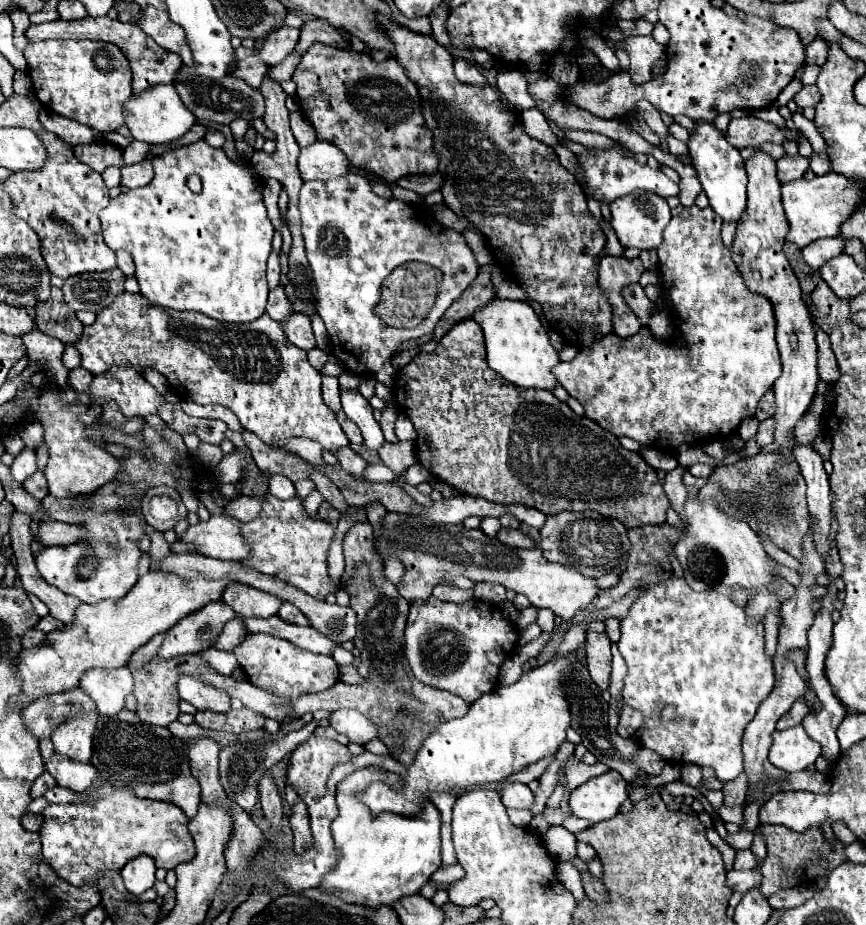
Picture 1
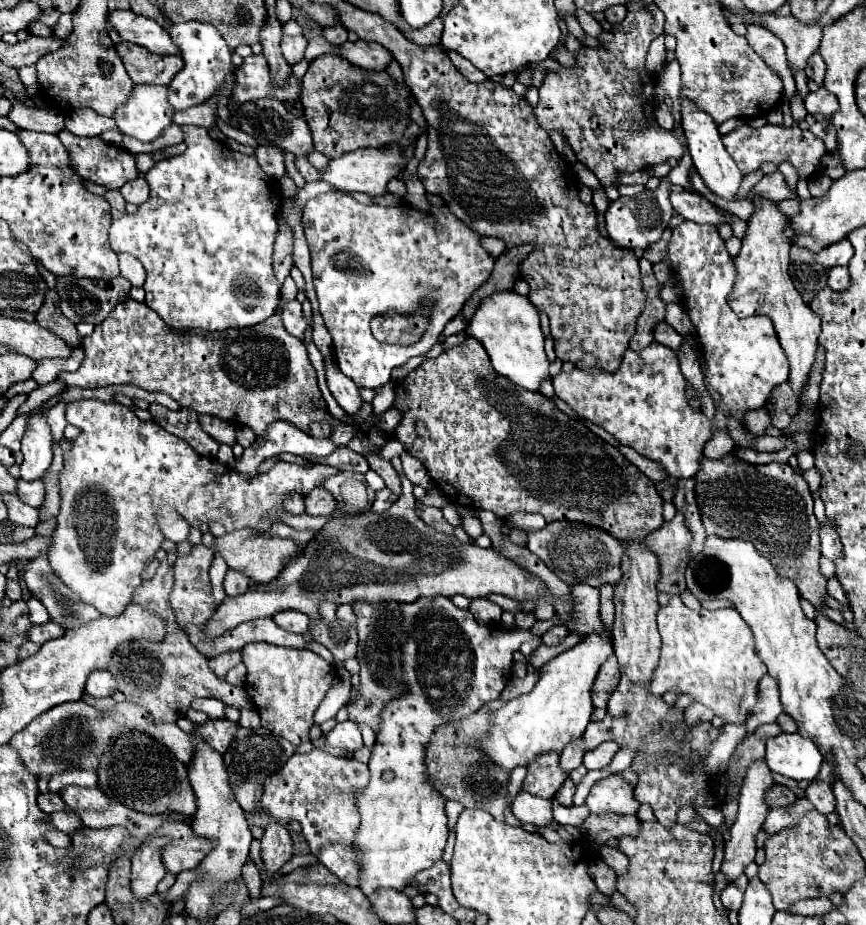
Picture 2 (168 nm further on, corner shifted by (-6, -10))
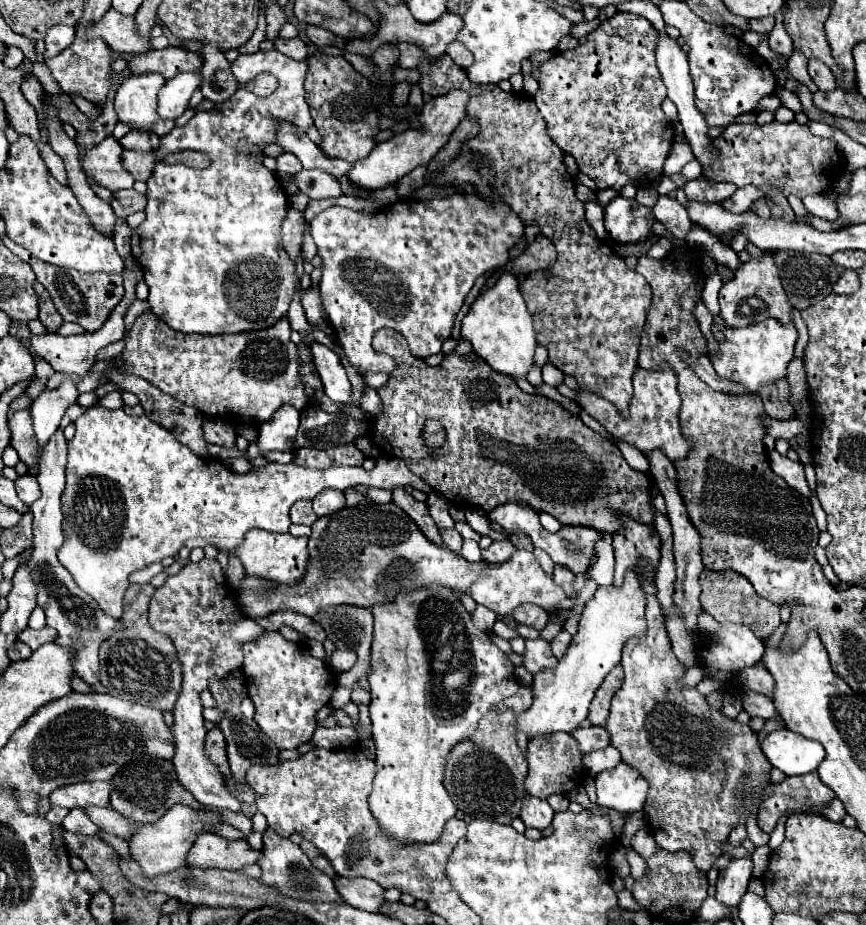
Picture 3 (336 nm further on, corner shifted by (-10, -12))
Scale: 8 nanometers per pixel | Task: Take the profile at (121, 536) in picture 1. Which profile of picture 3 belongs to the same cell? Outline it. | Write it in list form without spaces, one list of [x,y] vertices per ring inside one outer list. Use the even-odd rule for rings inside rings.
[[[94,404],[90,406],[76,422],[76,434],[74,438],[68,442],[68,464],[66,464],[66,490],[62,494],[62,512],[64,512],[64,544],[62,548],[58,550],[58,560],[60,564],[72,574],[74,582],[86,592],[90,594],[98,606],[112,618],[120,618],[122,616],[122,598],[126,594],[126,588],[130,586],[130,574],[136,572],[136,570],[142,570],[154,562],[160,562],[162,558],[166,556],[174,556],[182,546],[188,546],[190,550],[192,548],[204,548],[206,544],[214,544],[216,548],[224,548],[228,552],[232,552],[244,538],[244,534],[252,528],[260,528],[260,530],[268,530],[268,532],[288,532],[290,528],[290,506],[298,500],[312,500],[318,492],[322,492],[324,488],[330,488],[330,486],[366,486],[366,488],[384,488],[384,490],[392,490],[394,486],[406,486],[410,484],[412,488],[416,490],[422,490],[422,492],[430,492],[430,486],[426,482],[422,482],[422,478],[414,476],[408,466],[398,460],[398,458],[390,458],[390,456],[382,456],[376,460],[376,468],[374,470],[364,470],[362,466],[338,466],[338,468],[326,468],[326,470],[314,470],[314,468],[306,468],[306,466],[298,466],[298,464],[268,464],[268,466],[260,466],[260,468],[254,468],[252,472],[248,474],[236,474],[232,472],[230,468],[226,468],[222,462],[218,460],[210,460],[208,462],[200,456],[196,456],[188,446],[180,444],[166,428],[154,424],[148,416],[140,416],[140,418],[132,418],[128,416],[122,408],[120,410],[110,410],[110,408],[104,408],[100,404]]]

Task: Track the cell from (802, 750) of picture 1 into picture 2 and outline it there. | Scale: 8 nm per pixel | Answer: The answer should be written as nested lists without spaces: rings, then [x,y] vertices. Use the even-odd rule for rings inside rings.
[[[778,734],[766,740],[766,762],[772,772],[792,780],[814,780],[822,766],[822,754],[814,742],[800,734]]]

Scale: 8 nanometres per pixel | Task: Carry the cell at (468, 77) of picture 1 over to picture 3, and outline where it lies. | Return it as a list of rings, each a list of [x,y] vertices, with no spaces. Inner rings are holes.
[[[458,42],[448,44],[446,54],[448,54],[460,68],[464,68],[464,70],[470,68],[470,64],[472,64],[472,54],[470,54],[462,44],[458,44]]]

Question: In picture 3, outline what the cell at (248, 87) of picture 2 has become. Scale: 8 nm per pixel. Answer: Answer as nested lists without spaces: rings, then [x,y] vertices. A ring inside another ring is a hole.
[[[278,50],[238,56],[238,60],[232,62],[232,72],[240,82],[236,94],[224,104],[218,104],[216,112],[198,112],[188,124],[162,136],[156,152],[160,158],[170,150],[198,150],[210,158],[208,170],[194,170],[184,164],[156,164],[152,178],[146,182],[146,220],[132,230],[132,256],[144,268],[144,280],[150,288],[150,310],[170,328],[186,334],[252,332],[272,326],[286,314],[298,282],[294,264],[286,256],[280,236],[280,222],[290,206],[280,180],[262,164],[260,156],[262,148],[276,140],[276,120],[290,120],[302,130],[308,130],[312,124],[310,108],[304,98],[306,70],[306,62],[296,62]],[[262,72],[270,72],[278,78],[278,88],[266,98],[246,88],[246,84]]]

